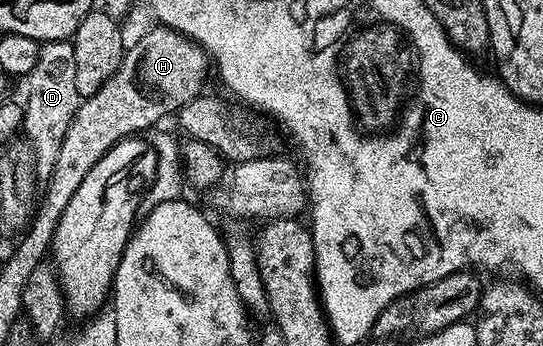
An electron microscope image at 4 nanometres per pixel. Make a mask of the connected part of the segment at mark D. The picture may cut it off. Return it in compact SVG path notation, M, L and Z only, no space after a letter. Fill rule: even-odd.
M46 40L41 44L39 58L31 74L23 78L23 136L33 151L33 171L38 177L49 178L55 170L59 148L64 135L75 118L77 108L73 105L75 91L75 50L69 40Z

